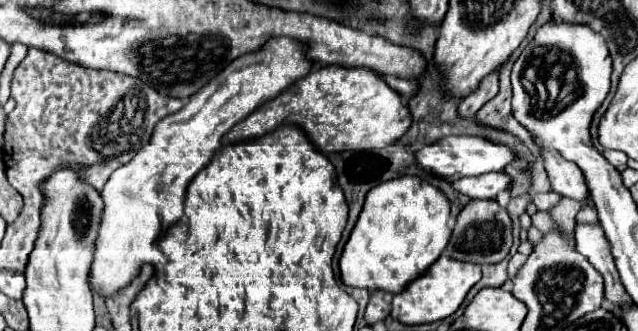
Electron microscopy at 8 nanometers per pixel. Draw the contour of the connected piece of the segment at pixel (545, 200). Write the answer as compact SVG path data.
M547 192L547 194L535 194L533 202L537 206L537 210L549 210L555 202L559 202L561 196L557 196L555 192Z

